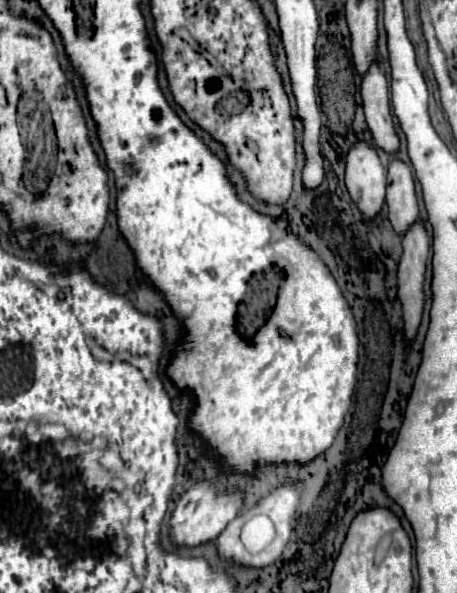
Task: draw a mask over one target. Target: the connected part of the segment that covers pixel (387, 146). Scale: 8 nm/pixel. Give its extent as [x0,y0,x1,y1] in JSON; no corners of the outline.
[361,61,399,153]

